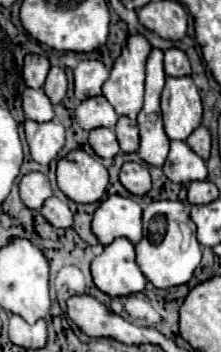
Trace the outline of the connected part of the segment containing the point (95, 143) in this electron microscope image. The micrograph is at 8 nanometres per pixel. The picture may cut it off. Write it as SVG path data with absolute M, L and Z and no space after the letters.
M96 128L90 132L90 146L100 158L114 158L120 152L116 134L110 128Z

